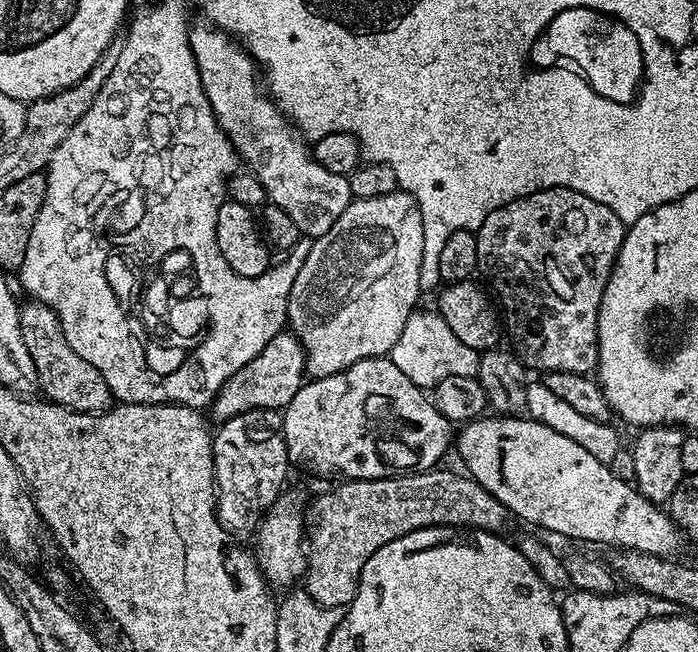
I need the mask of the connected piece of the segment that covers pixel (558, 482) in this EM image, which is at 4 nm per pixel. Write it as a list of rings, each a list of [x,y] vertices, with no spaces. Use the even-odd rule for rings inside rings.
[[[488,414],[467,421],[458,432],[458,448],[464,459],[467,475],[483,486],[498,502],[508,507],[513,517],[521,516],[528,524],[537,524],[548,532],[569,536],[572,540],[589,540],[592,544],[613,544],[616,550],[645,552],[672,558],[680,548],[682,533],[671,515],[661,505],[650,502],[635,486],[614,478],[611,467],[594,454],[578,446],[566,434],[550,430],[542,422],[519,415]]]

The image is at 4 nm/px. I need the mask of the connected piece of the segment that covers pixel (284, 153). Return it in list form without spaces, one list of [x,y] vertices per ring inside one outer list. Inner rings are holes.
[[[207,23],[204,24],[198,25],[197,28],[195,25],[189,31],[188,44],[192,48],[192,56],[200,71],[200,81],[204,87],[204,93],[210,102],[212,113],[216,115],[220,129],[231,140],[239,159],[241,161],[249,160],[253,164],[251,167],[254,169],[258,182],[262,182],[265,197],[275,207],[290,214],[294,226],[298,226],[301,234],[308,238],[326,234],[326,230],[330,230],[330,226],[334,226],[334,222],[338,222],[342,210],[346,210],[346,206],[354,199],[348,185],[348,177],[330,174],[330,170],[326,170],[326,166],[318,163],[313,149],[296,131],[296,125],[280,111],[280,105],[266,91],[261,73],[258,71],[257,61],[250,55],[248,49],[239,40],[229,36],[227,32],[222,32],[219,28],[209,26]]]

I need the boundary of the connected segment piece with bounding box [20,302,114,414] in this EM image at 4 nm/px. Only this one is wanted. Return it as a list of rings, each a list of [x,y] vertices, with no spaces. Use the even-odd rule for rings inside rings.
[[[27,303],[20,304],[20,325],[26,350],[30,350],[30,358],[34,358],[39,391],[44,391],[43,395],[51,403],[60,404],[71,412],[95,414],[113,407],[114,397],[106,378],[102,378],[102,374],[94,370],[86,358],[74,354],[70,342],[66,342],[60,319],[42,303]]]

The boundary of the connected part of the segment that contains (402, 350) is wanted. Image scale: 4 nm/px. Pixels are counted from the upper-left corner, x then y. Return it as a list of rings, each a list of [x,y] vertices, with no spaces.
[[[417,310],[410,319],[395,346],[392,347],[390,359],[410,382],[425,390],[435,389],[442,378],[458,378],[459,376],[476,376],[479,370],[481,353],[475,348],[466,346],[450,326],[440,317],[439,311],[423,312]]]

